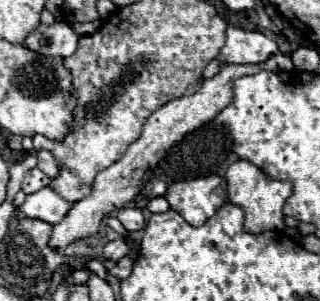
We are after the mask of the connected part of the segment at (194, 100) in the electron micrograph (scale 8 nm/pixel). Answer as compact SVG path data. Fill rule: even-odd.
M288 53L270 55L264 63L258 63L258 65L226 65L226 67L222 67L222 71L216 77L204 79L204 85L194 95L178 97L178 99L162 105L154 115L150 115L150 119L144 125L144 131L142 131L140 139L128 147L124 157L120 161L116 161L112 167L108 167L108 169L104 169L96 175L90 195L76 201L72 205L72 209L66 213L66 217L58 225L54 225L54 231L52 231L52 237L50 237L48 245L52 249L64 249L64 247L68 247L70 243L74 243L78 239L94 235L98 231L98 225L100 225L104 215L110 215L112 211L124 207L124 203L134 199L134 195L142 187L142 177L144 177L146 169L154 167L166 155L166 151L174 143L178 143L186 133L190 133L190 131L198 129L200 125L212 121L224 107L228 107L234 101L232 85L238 77L254 75L254 73L260 73L260 71L266 71L266 69L272 71L272 73L280 73L280 71L292 71L294 65L292 65L292 59L290 59Z

